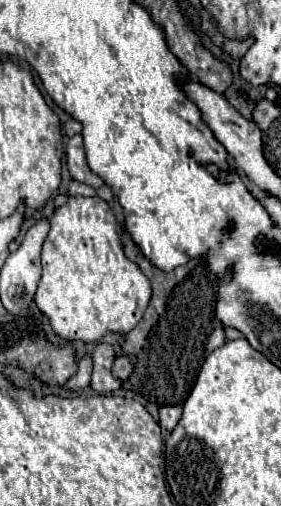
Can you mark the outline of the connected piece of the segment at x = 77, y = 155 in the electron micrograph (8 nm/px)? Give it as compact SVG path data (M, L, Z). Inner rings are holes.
M76 134L68 140L66 144L66 166L70 172L72 180L78 180L82 184L88 184L92 188L100 188L104 182L90 172L88 164L86 164L86 156L84 156L84 146L82 146L82 136Z

